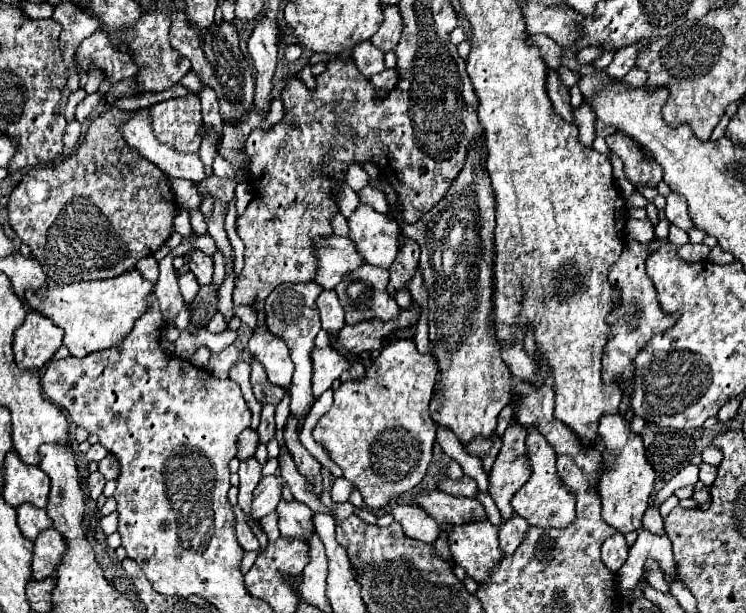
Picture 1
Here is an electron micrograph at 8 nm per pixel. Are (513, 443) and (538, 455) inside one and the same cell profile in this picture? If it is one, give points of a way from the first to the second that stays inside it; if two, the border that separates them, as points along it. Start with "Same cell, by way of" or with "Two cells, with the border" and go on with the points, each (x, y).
Two cells, with the border (514, 514), (510, 504), (511, 499), (521, 487), (525, 486), (532, 473), (526, 448), (528, 430)

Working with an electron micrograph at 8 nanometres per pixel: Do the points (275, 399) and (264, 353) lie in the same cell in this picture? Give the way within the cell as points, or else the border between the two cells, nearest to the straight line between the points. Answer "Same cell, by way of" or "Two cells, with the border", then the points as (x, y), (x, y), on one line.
Two cells, with the border (253, 358), (257, 359), (259, 363), (262, 363), (265, 373), (269, 378), (269, 381), (273, 385), (277, 385), (277, 387), (282, 387), (286, 392)

